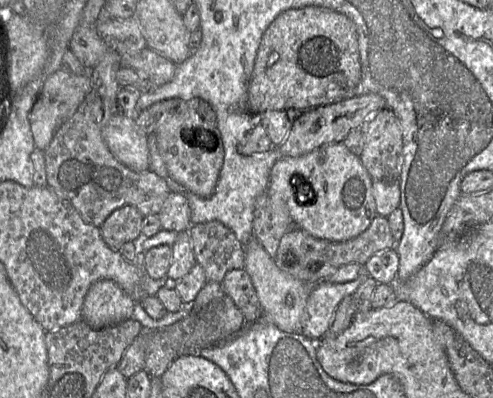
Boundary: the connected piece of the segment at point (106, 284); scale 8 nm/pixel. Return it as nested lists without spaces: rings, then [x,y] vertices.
[[[101,279],[89,288],[82,319],[94,329],[103,329],[131,319],[135,302],[114,281]]]

